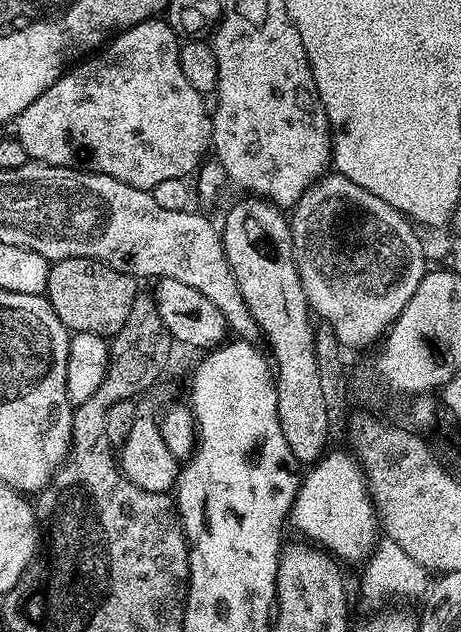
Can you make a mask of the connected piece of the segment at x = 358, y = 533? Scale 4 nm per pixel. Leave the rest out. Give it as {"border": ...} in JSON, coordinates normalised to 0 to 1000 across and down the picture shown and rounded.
{"border":[[[709,714],[662,742],[629,804],[625,829],[657,848],[649,848],[657,856],[679,858],[735,888],[768,892],[774,886],[792,888],[811,872],[824,853],[824,831],[785,736],[751,715]]]}

